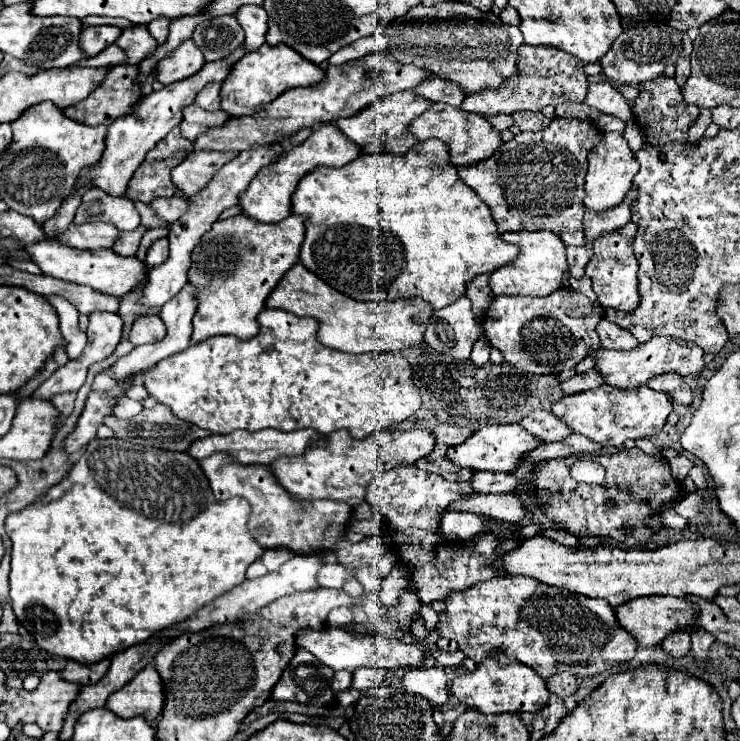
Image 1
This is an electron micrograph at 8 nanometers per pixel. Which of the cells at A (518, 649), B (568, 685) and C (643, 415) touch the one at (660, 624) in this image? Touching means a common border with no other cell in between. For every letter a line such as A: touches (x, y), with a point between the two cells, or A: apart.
A: touches (623, 628)
B: apart
C: apart

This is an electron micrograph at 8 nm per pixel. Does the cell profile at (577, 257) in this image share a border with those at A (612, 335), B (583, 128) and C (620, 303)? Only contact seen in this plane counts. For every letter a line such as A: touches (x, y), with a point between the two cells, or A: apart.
A: apart
B: touches (575, 245)
C: touches (588, 261)

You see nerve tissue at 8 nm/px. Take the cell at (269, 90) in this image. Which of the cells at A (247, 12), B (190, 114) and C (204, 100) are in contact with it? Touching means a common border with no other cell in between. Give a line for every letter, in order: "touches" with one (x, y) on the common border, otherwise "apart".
A: touches (255, 49)
B: touches (226, 112)
C: touches (219, 96)

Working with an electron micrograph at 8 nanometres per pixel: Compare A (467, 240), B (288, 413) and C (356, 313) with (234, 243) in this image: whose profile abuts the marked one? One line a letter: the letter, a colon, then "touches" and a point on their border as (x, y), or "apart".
A: touches (304, 231)
B: touches (234, 335)
C: touches (279, 281)

